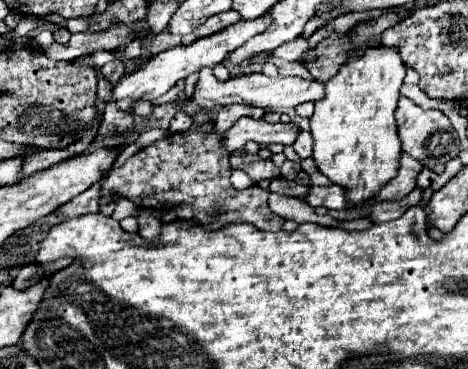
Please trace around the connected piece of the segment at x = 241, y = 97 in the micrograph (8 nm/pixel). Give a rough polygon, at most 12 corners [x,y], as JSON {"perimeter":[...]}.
{"perimeter":[[201,69],[191,101],[201,109],[247,103],[285,111],[323,97],[321,81]]}

